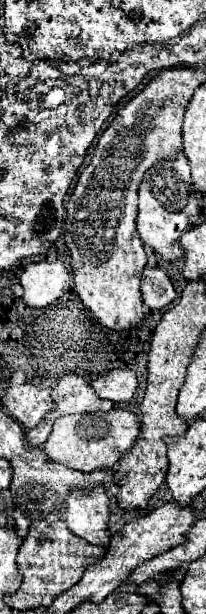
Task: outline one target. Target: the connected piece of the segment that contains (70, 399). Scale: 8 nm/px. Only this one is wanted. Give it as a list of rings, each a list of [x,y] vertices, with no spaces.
[[[77,374],[61,376],[57,386],[51,392],[51,398],[53,398],[53,408],[45,416],[45,420],[37,428],[27,430],[29,442],[33,446],[39,446],[39,444],[45,442],[45,438],[51,432],[53,422],[59,416],[77,414],[77,412],[99,412],[99,410],[105,412],[105,410],[111,410],[115,406],[111,400],[97,398],[93,388],[89,386],[89,382],[85,378],[81,378],[81,376],[77,376]]]

